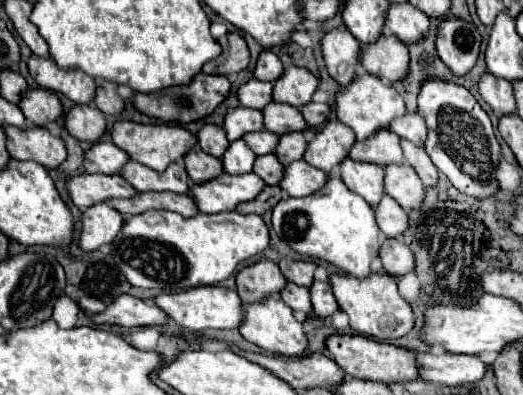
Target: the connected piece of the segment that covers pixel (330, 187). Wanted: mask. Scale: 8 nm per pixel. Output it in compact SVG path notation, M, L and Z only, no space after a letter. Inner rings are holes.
M331 177L331 181L313 195L281 199L273 209L273 229L279 239L299 255L327 261L359 279L371 275L371 261L379 257L381 249L381 231L375 221L375 211L363 201L363 197L351 193L337 177Z

